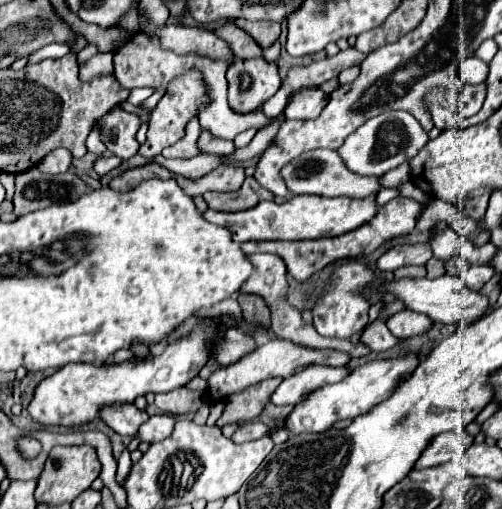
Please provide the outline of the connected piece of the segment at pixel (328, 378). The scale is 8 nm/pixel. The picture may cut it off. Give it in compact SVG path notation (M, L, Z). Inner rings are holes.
M309 365L307 369L301 369L293 377L285 379L277 391L271 395L271 403L275 405L297 405L301 397L317 387L337 383L345 379L351 373L351 369L345 367L325 367L325 365Z

